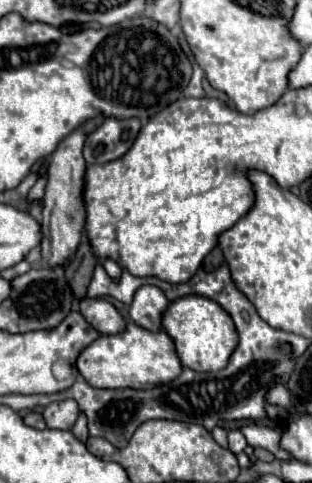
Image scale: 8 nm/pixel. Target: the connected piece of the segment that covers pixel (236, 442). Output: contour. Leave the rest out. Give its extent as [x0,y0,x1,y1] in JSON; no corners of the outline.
[229,431,247,455]

